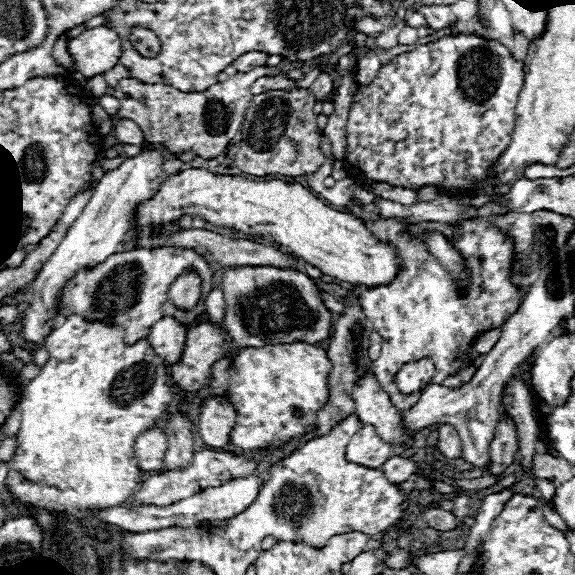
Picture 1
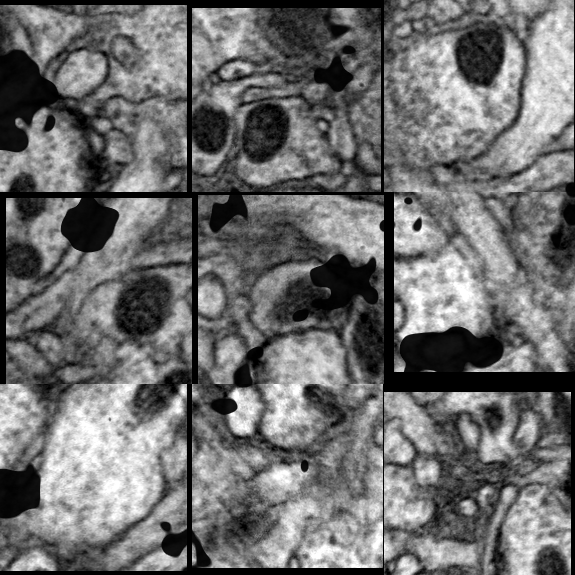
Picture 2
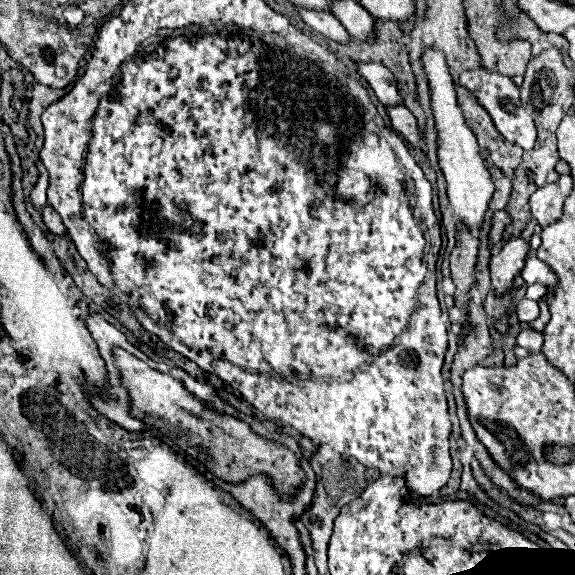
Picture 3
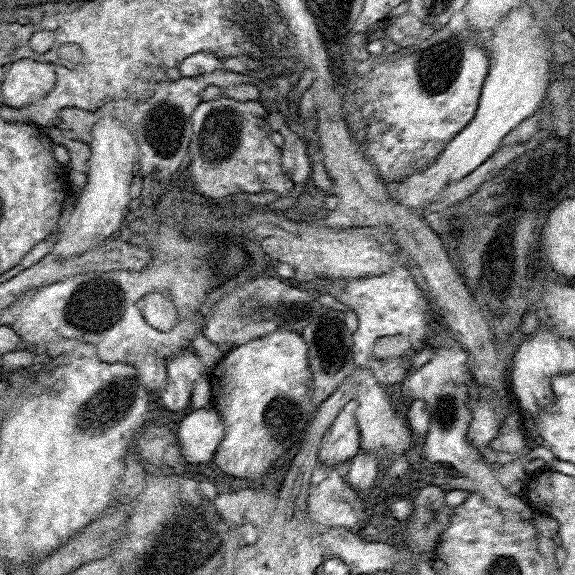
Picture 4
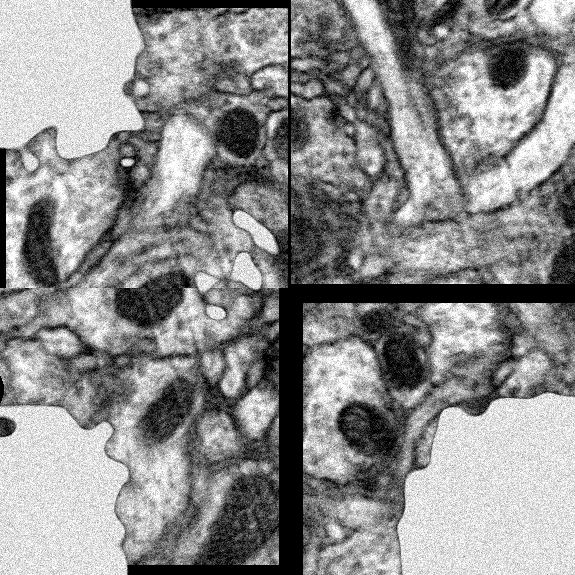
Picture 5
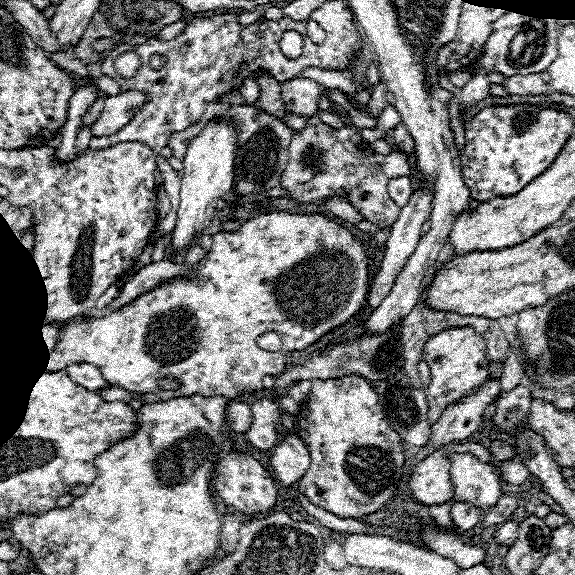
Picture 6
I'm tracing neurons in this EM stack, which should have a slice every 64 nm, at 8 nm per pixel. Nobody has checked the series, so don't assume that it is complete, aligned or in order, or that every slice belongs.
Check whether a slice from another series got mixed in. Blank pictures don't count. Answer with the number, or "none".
3

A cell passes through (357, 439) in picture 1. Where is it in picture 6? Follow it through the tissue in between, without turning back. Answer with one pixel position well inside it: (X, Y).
(431, 483)

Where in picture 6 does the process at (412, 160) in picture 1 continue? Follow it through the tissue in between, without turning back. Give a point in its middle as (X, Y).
(508, 147)

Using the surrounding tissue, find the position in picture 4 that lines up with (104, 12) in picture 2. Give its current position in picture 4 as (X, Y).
(49, 20)

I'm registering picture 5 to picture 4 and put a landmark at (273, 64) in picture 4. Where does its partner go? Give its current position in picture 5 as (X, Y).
(338, 58)

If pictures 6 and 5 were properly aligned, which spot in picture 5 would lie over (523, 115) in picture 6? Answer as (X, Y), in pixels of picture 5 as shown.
(505, 63)

